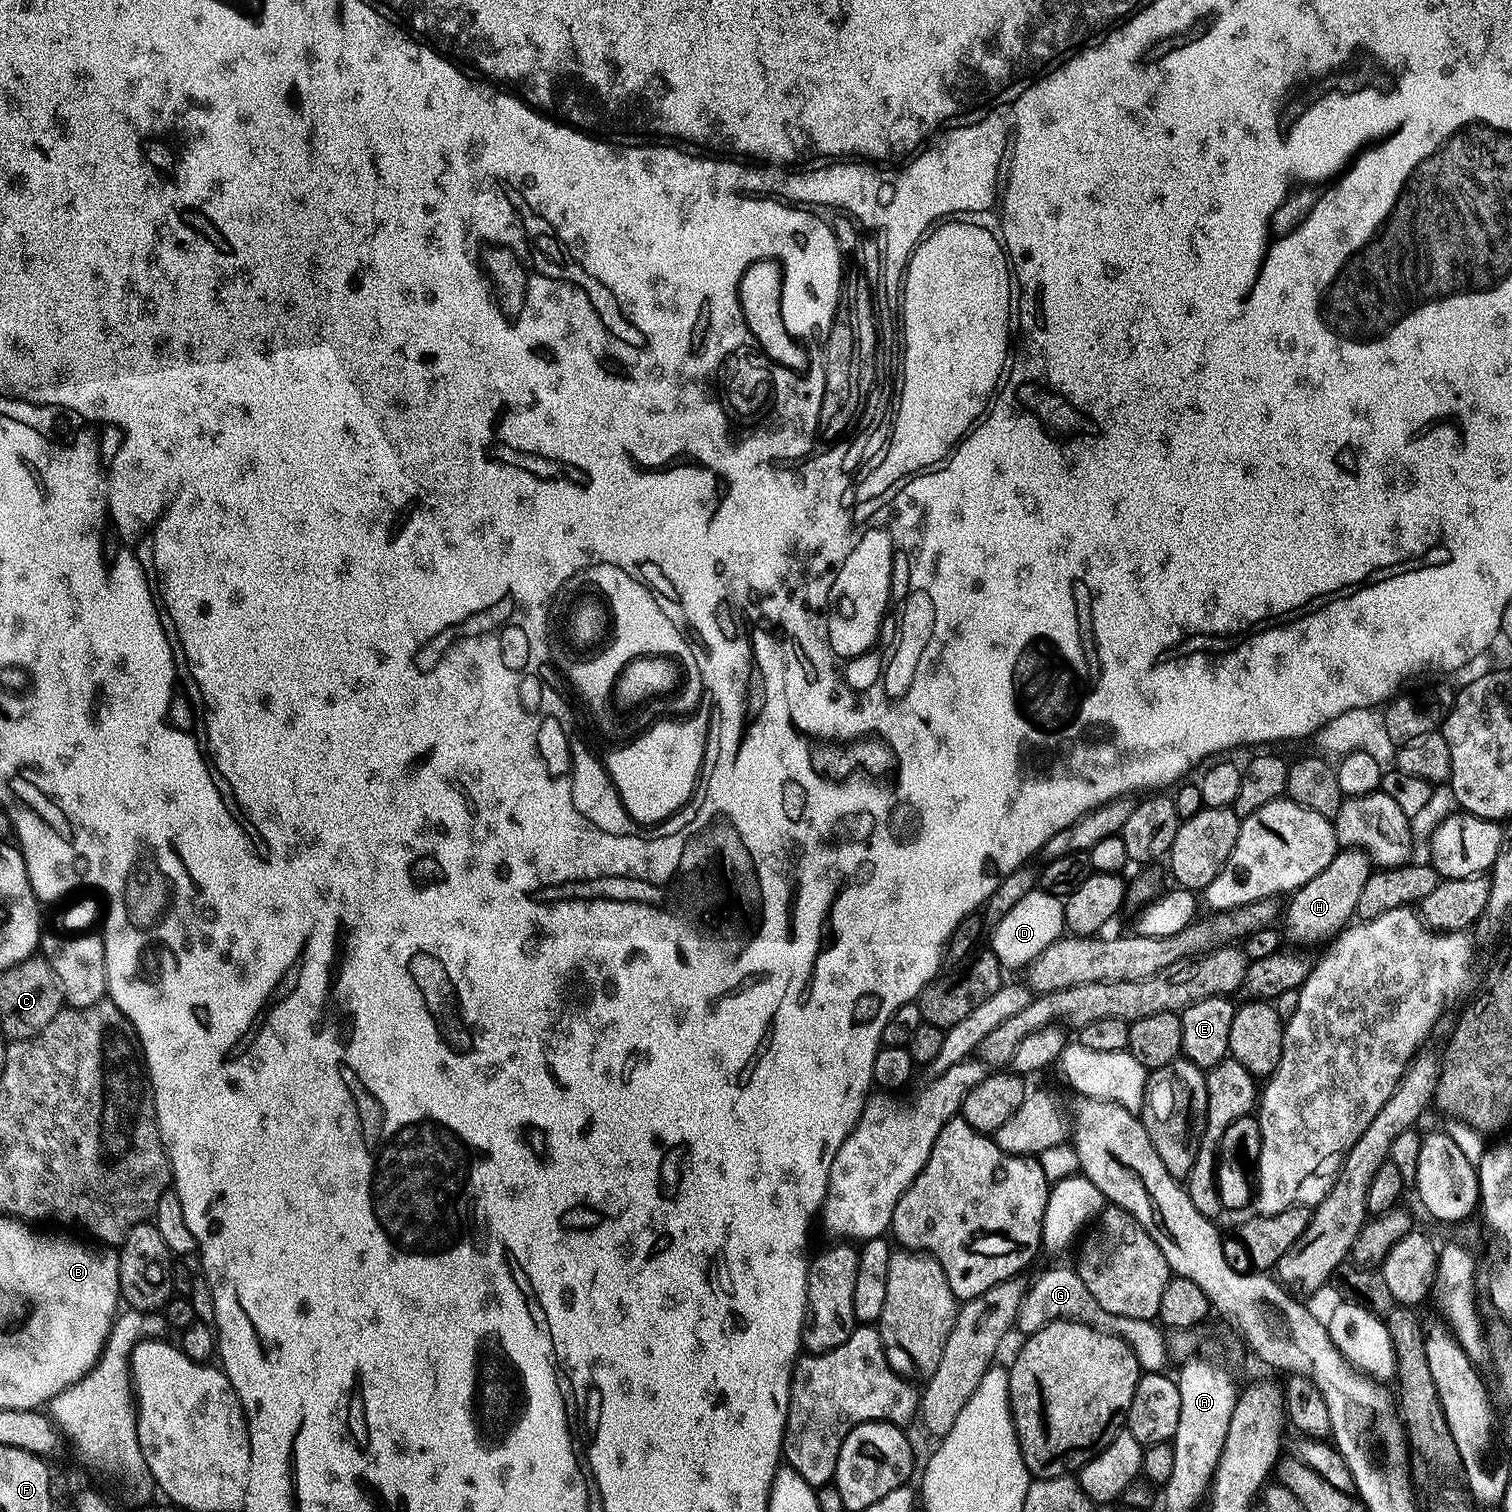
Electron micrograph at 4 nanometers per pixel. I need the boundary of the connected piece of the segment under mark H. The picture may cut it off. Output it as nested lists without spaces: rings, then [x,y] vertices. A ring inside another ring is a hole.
[[[1345,848],[1310,882],[1306,882],[1287,897],[1288,909],[1283,909],[1282,932],[1292,944],[1316,944],[1319,940],[1331,941],[1353,923],[1358,906],[1358,894],[1366,886],[1366,878],[1374,871],[1368,856],[1358,848]]]

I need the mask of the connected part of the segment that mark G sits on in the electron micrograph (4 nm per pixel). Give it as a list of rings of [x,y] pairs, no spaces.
[[[1075,1267],[1048,1268],[1036,1281],[1032,1280],[1027,1285],[1027,1292],[1017,1312],[1015,1327],[1021,1328],[1024,1334],[1031,1334],[1047,1324],[1053,1324],[1055,1320],[1073,1320],[1102,1334],[1122,1338],[1130,1346],[1130,1350],[1134,1350],[1134,1358],[1138,1358],[1144,1372],[1164,1372],[1168,1362],[1170,1363],[1169,1341],[1165,1333],[1151,1320],[1122,1318],[1122,1314],[1110,1314],[1110,1310],[1105,1310],[1098,1303],[1098,1298],[1094,1298],[1094,1294],[1086,1290],[1086,1282],[1082,1282]]]

